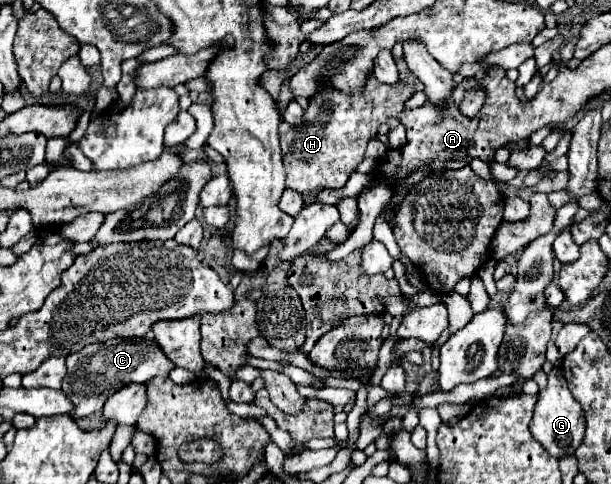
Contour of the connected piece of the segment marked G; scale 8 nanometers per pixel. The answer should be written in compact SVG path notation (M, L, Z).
M554 368L548 374L548 386L538 392L538 402L534 406L534 416L530 420L530 432L548 450L550 456L562 458L562 456L574 454L574 450L578 448L578 444L584 438L584 428L586 428L586 424L584 424L582 406L570 394L560 368Z

